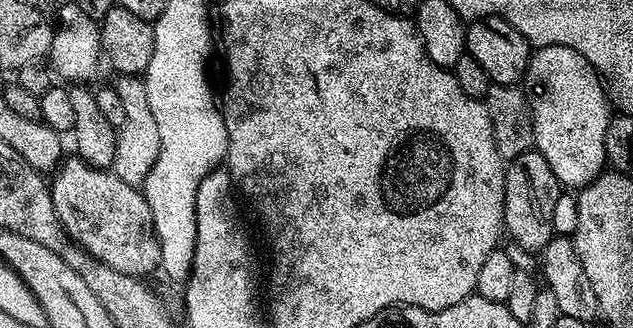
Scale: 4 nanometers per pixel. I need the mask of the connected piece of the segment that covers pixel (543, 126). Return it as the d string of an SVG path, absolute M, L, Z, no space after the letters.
M540 45L527 65L525 92L531 106L535 149L553 167L560 186L582 187L607 165L605 127L613 116L609 93L598 73L573 47Z

